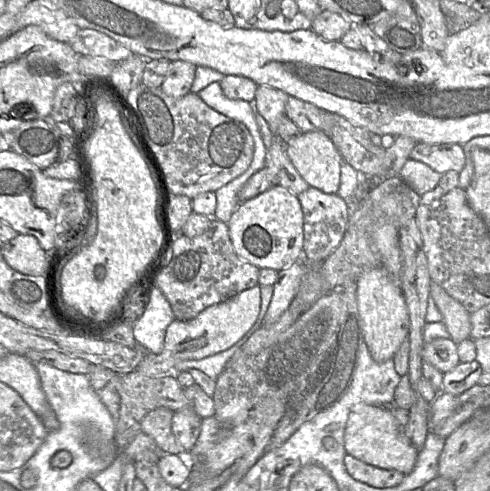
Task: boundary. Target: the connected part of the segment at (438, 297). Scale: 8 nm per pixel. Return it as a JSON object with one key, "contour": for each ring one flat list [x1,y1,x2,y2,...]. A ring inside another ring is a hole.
{"contour":[[431,281,430,297,442,314,443,323,456,344,470,339,471,323,470,313,465,307,450,296,440,285]]}

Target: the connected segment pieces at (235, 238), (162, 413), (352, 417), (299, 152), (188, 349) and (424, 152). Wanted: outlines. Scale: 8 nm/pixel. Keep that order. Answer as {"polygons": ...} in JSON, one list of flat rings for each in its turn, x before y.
{"polygons":[[[285,187,271,189,239,203,228,229,236,254,259,269,281,271,300,261,304,250,304,215,298,196]],[[165,407,157,408,149,411,139,423,139,430,155,441,158,451,162,454,184,452,171,430,173,413]],[[357,404,348,417,344,447,346,453,376,467,395,469,404,475,409,474,415,467,419,451,407,437,399,422,391,411,381,405]],[[323,131,303,133,288,144,288,156,309,186,337,194,343,158]],[[261,286,242,291,236,296,212,305,191,320,174,319,168,326,164,348,158,355,146,354,135,371,149,377,174,373,175,365,183,360,200,360,223,352,240,341,254,326,261,308]],[[417,143,410,159,420,161,441,175,448,171,461,172,465,166,463,145]]]}

